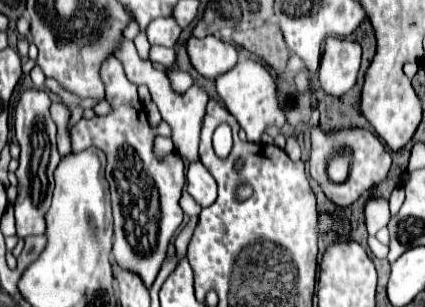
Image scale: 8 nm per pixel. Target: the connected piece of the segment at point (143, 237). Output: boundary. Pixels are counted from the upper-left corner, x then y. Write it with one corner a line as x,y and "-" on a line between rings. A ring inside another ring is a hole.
108,55
102,61
100,77
106,91
106,101
112,111
104,117
82,119
70,131
72,153
88,147
98,147
106,155
104,177
112,193
112,215
114,215
114,259
120,269
136,273
142,283
150,289
160,265
166,257
170,239
182,223
182,209
178,205
182,187
186,183
184,163
178,153
158,157
152,149
160,127
152,127
144,105
138,97
138,87
126,79
122,63

